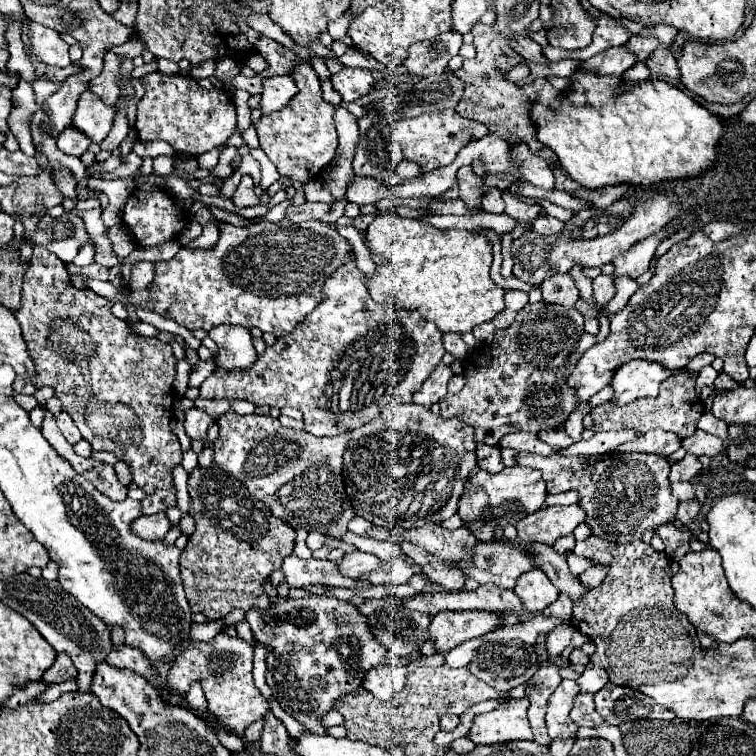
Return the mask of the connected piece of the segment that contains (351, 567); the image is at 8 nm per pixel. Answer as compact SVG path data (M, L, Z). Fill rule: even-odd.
M357 551L357 553L345 555L345 559L337 567L343 575L353 577L353 579L361 579L361 577L369 575L371 571L377 571L379 567L383 567L383 561L379 561L379 557L373 553Z

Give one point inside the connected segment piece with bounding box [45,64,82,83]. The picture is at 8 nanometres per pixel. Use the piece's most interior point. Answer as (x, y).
(56, 75)

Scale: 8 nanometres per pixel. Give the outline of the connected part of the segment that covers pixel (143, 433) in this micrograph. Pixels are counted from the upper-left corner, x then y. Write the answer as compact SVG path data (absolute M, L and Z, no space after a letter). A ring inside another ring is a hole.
M31 247L31 267L23 277L23 307L15 311L15 317L35 365L33 383L37 389L51 387L83 439L91 443L91 449L111 451L119 461L125 461L131 469L133 483L139 489L147 495L155 493L155 489L167 489L167 485L173 485L173 469L181 465L179 439L171 431L171 409L175 403L171 385L177 375L177 357L173 355L171 345L155 337L135 337L125 321L111 313L111 301L95 295L90 289L75 289L69 281L65 263L59 261L59 257L47 253L43 247ZM115 403L129 405L131 411L115 411Z

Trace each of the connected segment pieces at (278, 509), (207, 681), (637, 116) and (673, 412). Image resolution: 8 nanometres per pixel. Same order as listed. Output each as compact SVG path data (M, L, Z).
M233 411L223 413L217 423L219 437L213 443L213 457L219 469L231 473L231 477L237 481L243 481L251 495L261 497L271 513L275 513L275 517L283 519L293 529L305 529L307 533L319 531L321 535L343 539L347 533L347 523L355 519L355 511L351 509L351 501L343 487L343 451L351 441L351 431L343 431L333 437L315 437L307 431L283 427L279 419L271 415L239 415Z
M219 633L215 639L207 643L189 641L187 649L173 657L167 683L169 691L177 695L185 695L193 683L201 683L205 697L209 701L209 711L233 733L243 735L243 731L251 723L263 719L263 715L269 711L269 703L255 687L251 671L253 671L253 647L245 643L241 637L229 637L227 633Z
M575 71L571 85L563 91L561 107L551 109L533 105L531 117L537 125L537 137L555 151L561 167L583 187L603 189L607 185L629 185L631 189L653 189L667 181L689 181L699 173L707 173L719 159L717 143L723 137L723 117L713 115L681 89L665 81L641 81L629 91L619 91L621 77L597 77L593 73Z
M669 377L667 381L663 381L661 391L657 397L641 397L623 405L623 407L615 407L610 402L605 402L599 407L595 407L591 413L585 415L583 419L583 427L591 429L591 431L611 431L611 429L635 429L639 433L647 433L651 429L665 429L665 431L673 431L679 437L689 437L695 433L697 429L697 421L703 415L705 407L699 399L699 395L695 393L695 379L691 377Z

